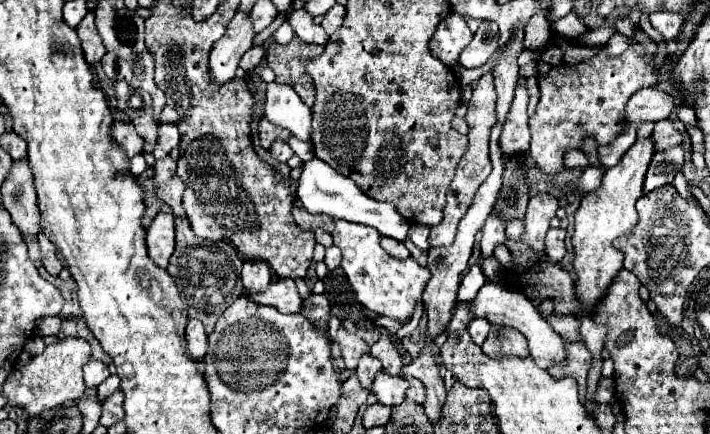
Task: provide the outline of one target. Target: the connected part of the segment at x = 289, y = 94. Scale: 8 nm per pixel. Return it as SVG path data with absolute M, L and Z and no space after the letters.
M267 85L265 117L273 125L291 131L297 139L311 143L311 109L301 103L299 95L289 85Z

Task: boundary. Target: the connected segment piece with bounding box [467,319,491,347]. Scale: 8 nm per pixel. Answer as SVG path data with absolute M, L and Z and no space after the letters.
M485 319L483 321L473 321L473 325L467 329L469 331L469 335L471 335L471 339L481 347L483 345L483 341L487 339L487 335L489 335L489 327L491 323L487 323Z

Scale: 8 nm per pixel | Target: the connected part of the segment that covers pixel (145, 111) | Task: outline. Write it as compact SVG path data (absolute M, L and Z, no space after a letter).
M115 83L115 95L117 95L117 109L131 119L137 133L145 141L143 153L151 153L155 149L157 129L159 129L153 117L151 95L141 89L133 89L127 83Z

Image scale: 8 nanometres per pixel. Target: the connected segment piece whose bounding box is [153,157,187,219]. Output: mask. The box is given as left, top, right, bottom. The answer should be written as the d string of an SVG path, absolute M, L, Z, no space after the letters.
M165 157L163 161L155 161L155 183L157 183L157 195L171 207L171 211L187 219L183 209L183 183L175 173L175 161L171 157Z

